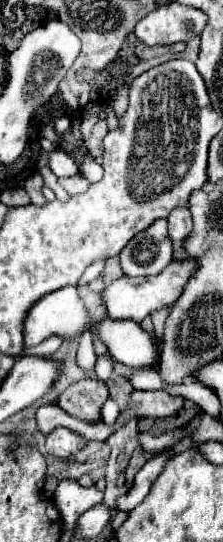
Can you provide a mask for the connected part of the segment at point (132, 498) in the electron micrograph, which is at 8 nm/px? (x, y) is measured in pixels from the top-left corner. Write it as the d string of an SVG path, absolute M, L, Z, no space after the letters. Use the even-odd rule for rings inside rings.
M159 452L145 462L145 466L137 472L133 488L117 500L119 510L133 510L149 494L153 482L159 478L159 474L163 472L163 468L165 468L165 464L169 462L171 456L173 456L171 452Z

